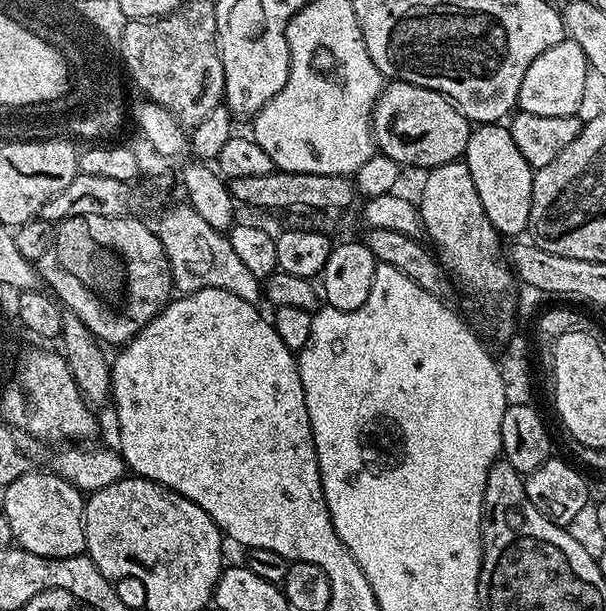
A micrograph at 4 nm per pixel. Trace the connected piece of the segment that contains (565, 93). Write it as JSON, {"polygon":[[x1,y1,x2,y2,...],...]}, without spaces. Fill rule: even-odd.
{"polygon":[[565,37,561,43,543,51,529,65,529,70,525,71,516,101,518,110,542,116,576,116,581,110,582,99,585,98,584,89,588,74,589,66,585,53,574,40]]}

